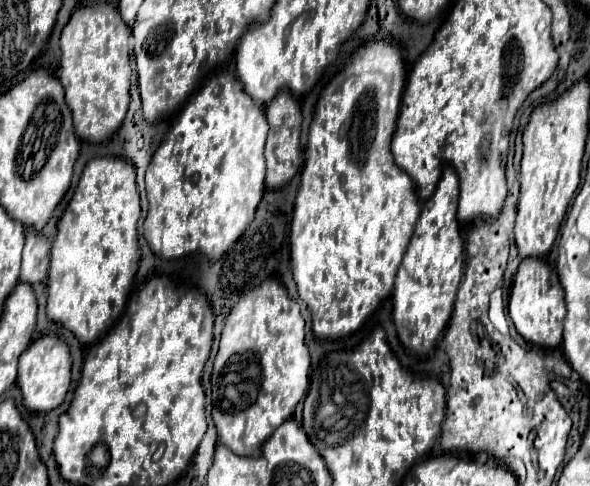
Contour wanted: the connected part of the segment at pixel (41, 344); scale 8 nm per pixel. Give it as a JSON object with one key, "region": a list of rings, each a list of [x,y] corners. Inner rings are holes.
{"region":[[[45,334],[31,342],[31,346],[19,358],[19,378],[17,384],[23,392],[23,404],[35,412],[49,412],[57,408],[71,384],[71,352],[69,344],[53,334]]]}

